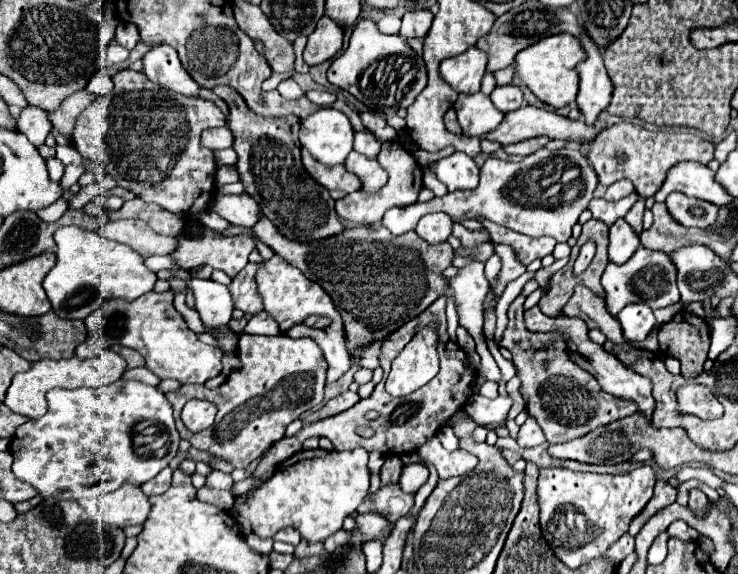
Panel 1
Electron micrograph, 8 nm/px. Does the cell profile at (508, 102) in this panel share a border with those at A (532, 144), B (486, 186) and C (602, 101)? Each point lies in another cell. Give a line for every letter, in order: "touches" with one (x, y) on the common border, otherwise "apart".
A: apart
B: apart
C: apart

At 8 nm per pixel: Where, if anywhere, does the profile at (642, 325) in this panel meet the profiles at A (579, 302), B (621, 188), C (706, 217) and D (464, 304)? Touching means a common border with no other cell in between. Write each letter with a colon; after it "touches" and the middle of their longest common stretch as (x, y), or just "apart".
A: touches (621, 328)
B: apart
C: apart
D: apart

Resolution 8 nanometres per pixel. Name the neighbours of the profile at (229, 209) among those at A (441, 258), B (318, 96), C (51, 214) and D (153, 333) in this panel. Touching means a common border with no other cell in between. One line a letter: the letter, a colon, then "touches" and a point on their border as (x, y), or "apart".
A: touches (256, 223)
B: apart
C: apart
D: apart

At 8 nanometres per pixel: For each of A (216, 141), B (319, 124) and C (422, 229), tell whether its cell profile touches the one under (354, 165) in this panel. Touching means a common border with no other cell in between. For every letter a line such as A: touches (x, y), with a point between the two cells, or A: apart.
A: apart
B: touches (347, 155)
C: apart

